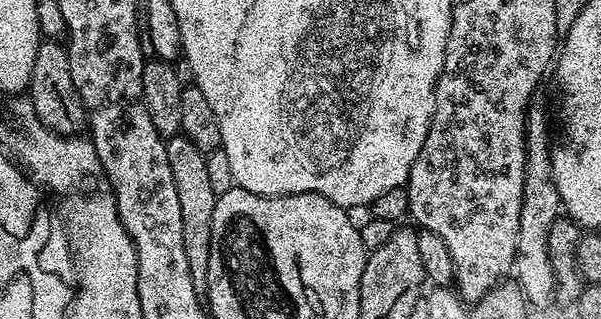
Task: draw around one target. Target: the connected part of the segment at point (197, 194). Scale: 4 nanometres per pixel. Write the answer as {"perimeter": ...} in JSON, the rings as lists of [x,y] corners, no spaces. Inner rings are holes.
{"perimeter":[[[182,136],[166,139],[169,168],[173,172],[173,188],[177,188],[177,200],[181,203],[181,233],[185,235],[185,260],[189,260],[189,272],[193,276],[195,289],[203,292],[207,288],[209,272],[209,252],[211,251],[211,221],[217,195],[213,192],[205,164],[207,155],[201,153],[193,144],[193,140]]]}

